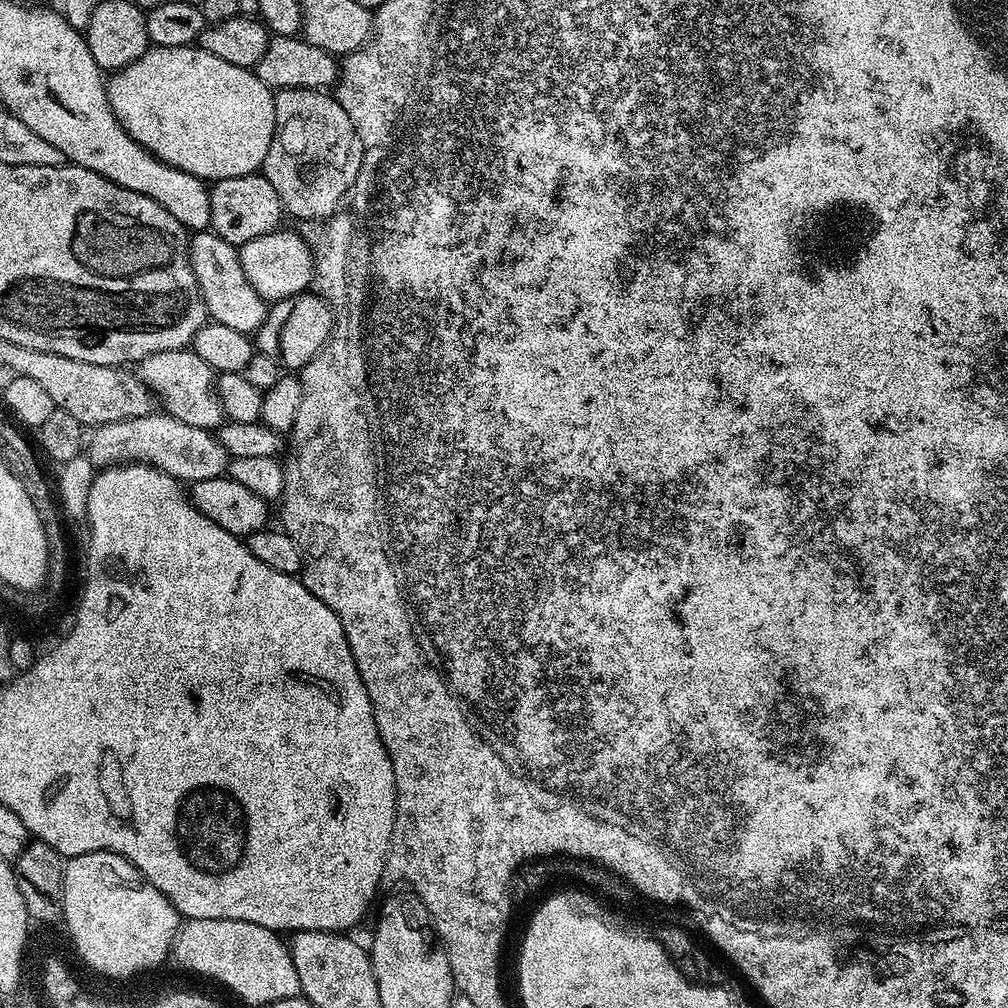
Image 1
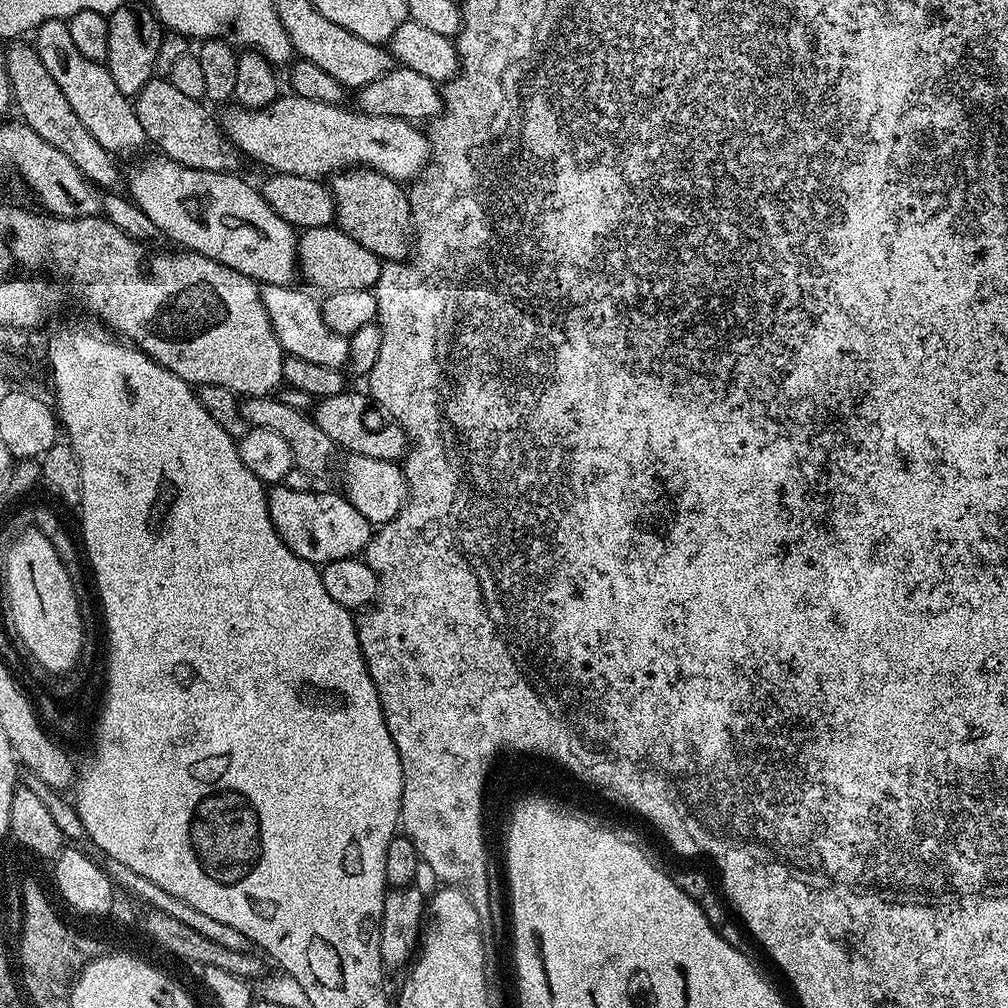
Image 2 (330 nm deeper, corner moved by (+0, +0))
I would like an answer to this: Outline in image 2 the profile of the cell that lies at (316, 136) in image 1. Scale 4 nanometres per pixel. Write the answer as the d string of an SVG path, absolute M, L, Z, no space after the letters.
M354 167L341 170L331 177L330 187L336 203L335 223L354 242L366 246L381 261L407 260L414 252L412 211L407 191L397 181L372 168Z

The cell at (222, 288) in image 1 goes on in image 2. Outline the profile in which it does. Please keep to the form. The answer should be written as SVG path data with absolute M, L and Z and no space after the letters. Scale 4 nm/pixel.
M266 284L260 289L260 297L266 306L266 314L278 342L287 355L306 358L306 362L315 362L318 366L343 369L348 363L349 337L330 330L322 318L321 301L315 300L311 291L303 292L296 287Z

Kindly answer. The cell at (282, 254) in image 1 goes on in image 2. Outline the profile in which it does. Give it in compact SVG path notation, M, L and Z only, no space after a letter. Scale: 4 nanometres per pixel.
M338 226L303 229L296 241L296 263L299 275L305 276L313 284L313 289L324 288L325 293L375 289L382 267L379 256L366 250L366 246L359 242L354 242L354 238L350 238L350 234Z

